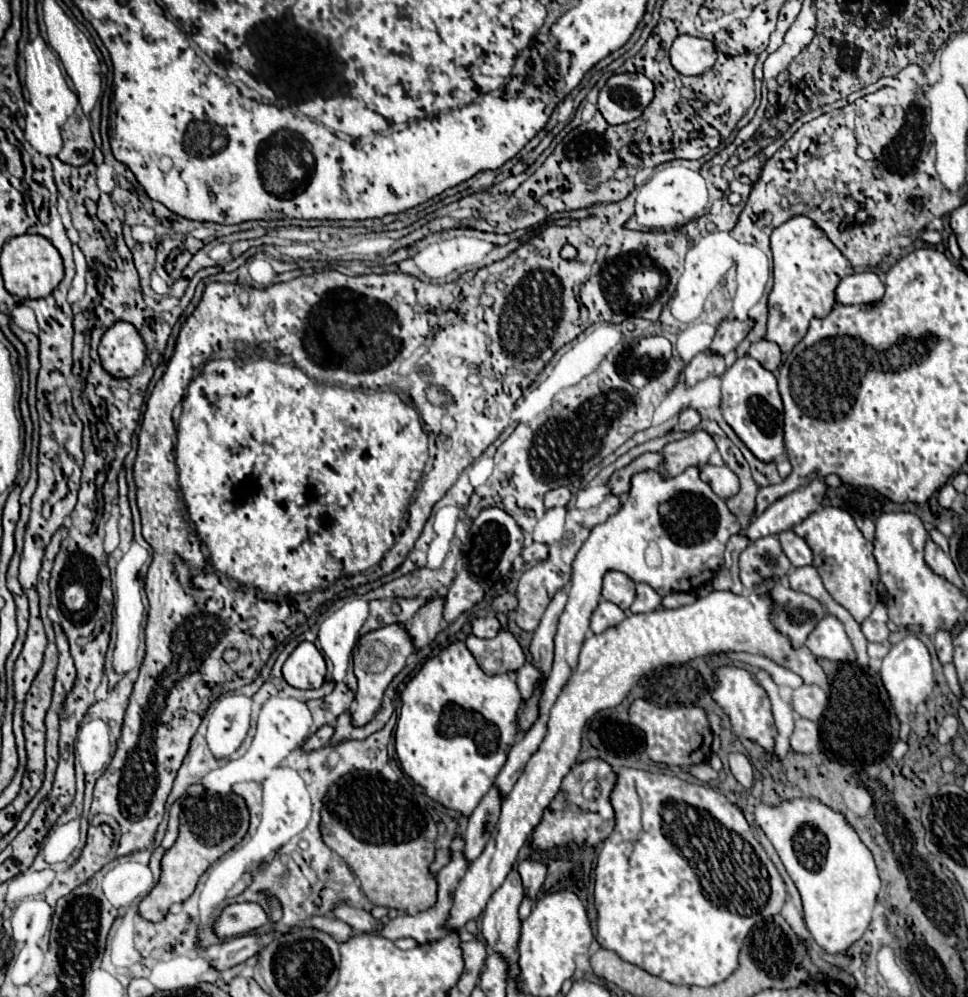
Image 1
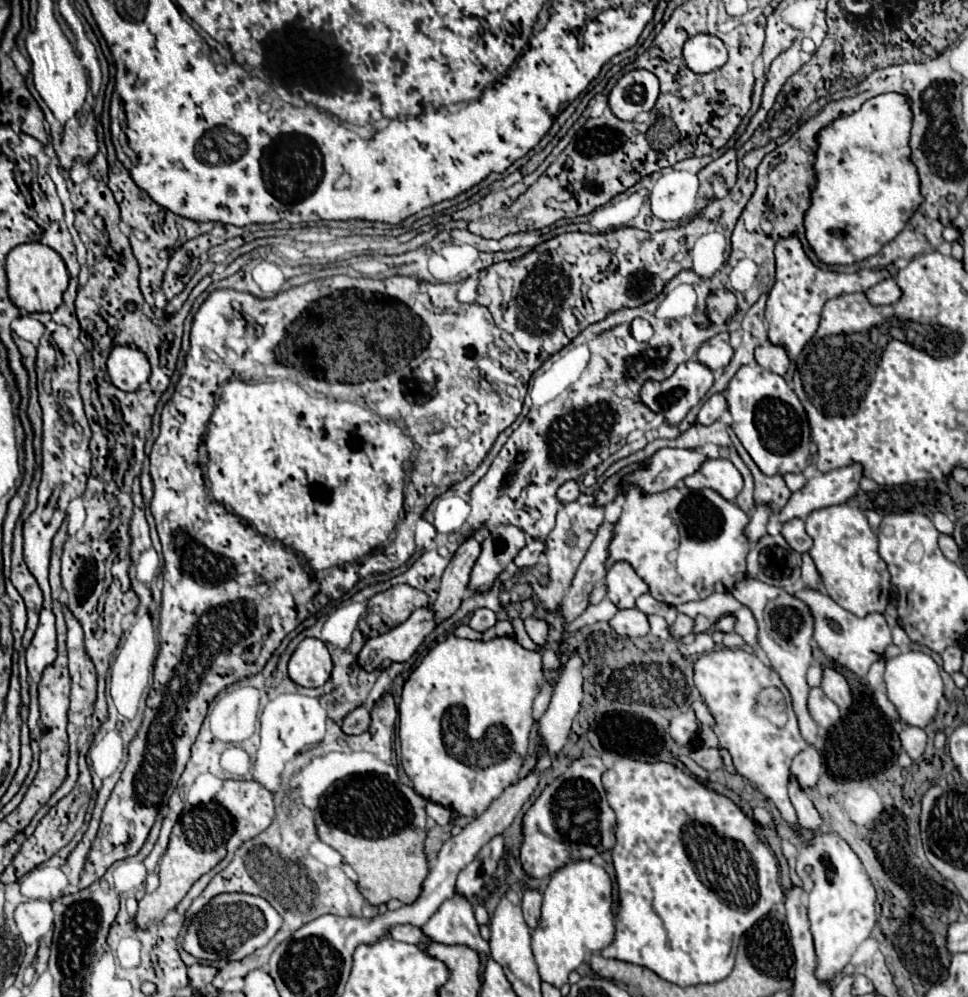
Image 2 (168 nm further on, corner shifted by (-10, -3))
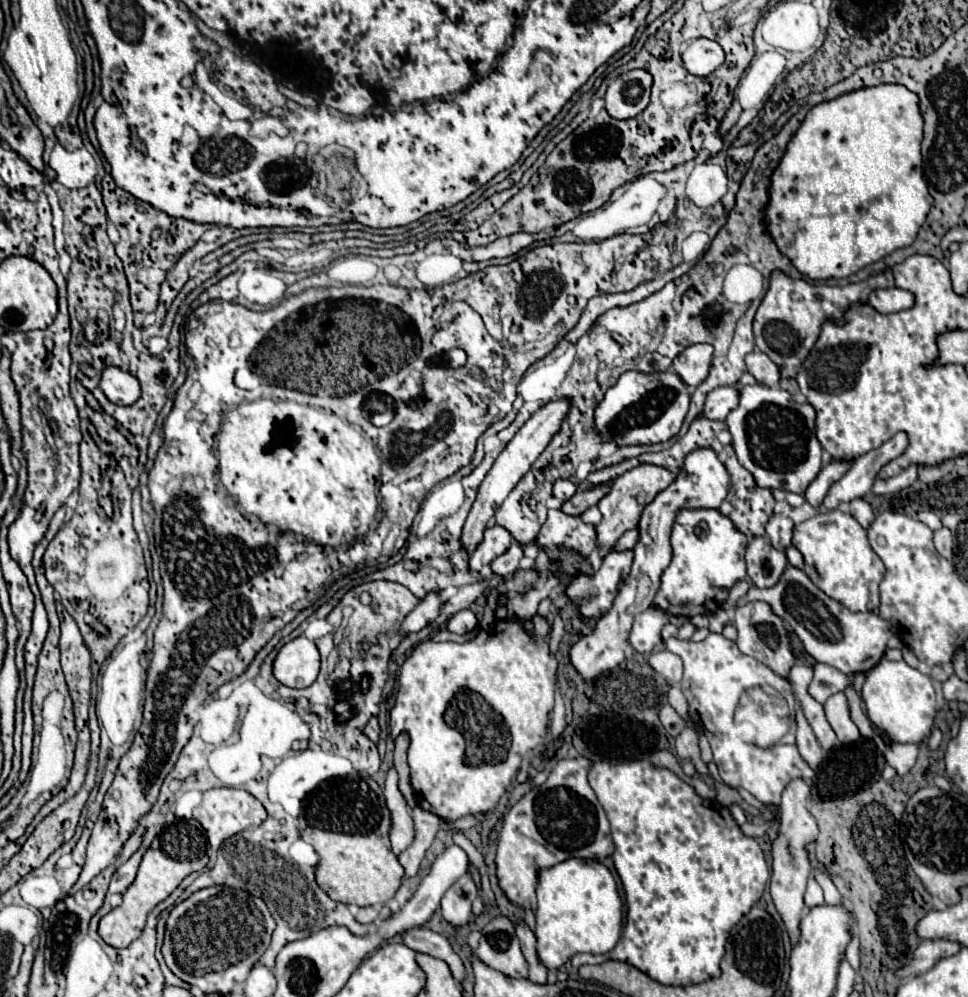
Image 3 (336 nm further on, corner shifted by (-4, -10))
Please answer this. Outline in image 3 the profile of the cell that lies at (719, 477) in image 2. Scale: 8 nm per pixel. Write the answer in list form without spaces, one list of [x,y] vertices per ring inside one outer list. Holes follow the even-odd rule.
[[[698,447],[696,451],[686,455],[684,465],[678,471],[676,479],[664,491],[660,491],[652,503],[644,507],[638,523],[640,539],[634,547],[634,563],[628,579],[622,583],[610,611],[596,621],[594,633],[580,637],[570,647],[570,663],[584,681],[596,679],[600,673],[610,671],[612,667],[620,665],[626,659],[626,647],[630,645],[628,635],[632,629],[634,615],[652,607],[656,591],[660,589],[660,575],[664,573],[664,569],[672,559],[670,531],[676,513],[680,509],[718,509],[728,495],[728,487],[730,487],[730,475],[724,463],[710,447]]]

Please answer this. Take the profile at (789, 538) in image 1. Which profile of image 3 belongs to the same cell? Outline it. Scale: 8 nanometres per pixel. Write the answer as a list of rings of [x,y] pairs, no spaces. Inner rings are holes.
[[[774,513],[772,519],[768,519],[768,523],[766,523],[766,535],[770,537],[772,545],[778,551],[784,551],[786,547],[792,545],[792,527],[794,527],[794,523],[788,517],[784,517],[784,515]]]

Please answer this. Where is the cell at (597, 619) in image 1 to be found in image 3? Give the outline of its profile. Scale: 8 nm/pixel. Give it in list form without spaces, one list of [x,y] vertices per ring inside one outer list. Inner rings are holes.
[[[650,607],[634,619],[630,631],[630,645],[638,653],[650,653],[660,643],[660,631],[668,623],[668,613],[660,607]]]

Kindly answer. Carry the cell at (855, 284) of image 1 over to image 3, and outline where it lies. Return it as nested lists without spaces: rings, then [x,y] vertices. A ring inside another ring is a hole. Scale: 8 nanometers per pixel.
[[[898,287],[876,289],[870,293],[870,305],[878,313],[896,313],[902,309],[910,309],[914,305],[914,295]]]

